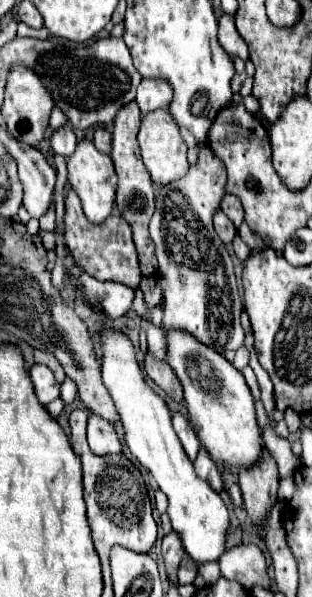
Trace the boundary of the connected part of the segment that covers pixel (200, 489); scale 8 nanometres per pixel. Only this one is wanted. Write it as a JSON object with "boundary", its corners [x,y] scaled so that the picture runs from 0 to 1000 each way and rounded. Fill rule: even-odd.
{"boundary":[[[340,549],[327,553],[327,630],[404,720],[404,744],[417,757],[487,794],[506,817],[538,834],[532,858],[545,864],[551,888],[583,905],[596,928],[635,945],[699,941],[699,935],[724,925],[724,891],[737,878],[724,844],[712,841],[705,827],[679,824],[679,817],[622,794],[615,774],[603,764],[590,764],[590,754],[564,737],[532,673],[494,660],[455,633],[423,573],[397,559]]]}

